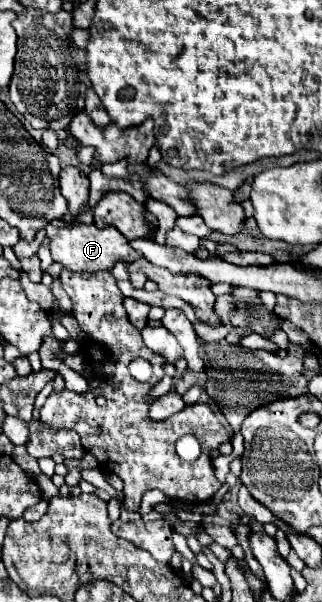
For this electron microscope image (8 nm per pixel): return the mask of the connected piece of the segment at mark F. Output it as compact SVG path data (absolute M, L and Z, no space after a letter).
M48 223L46 237L50 239L52 259L62 263L70 271L76 271L76 273L108 271L108 269L112 269L112 265L116 261L130 263L130 261L136 261L138 257L142 257L138 251L132 251L130 241L124 239L124 235L120 235L120 231L116 231L116 227L100 229L94 223L90 223L90 225L74 223L74 225L66 225L66 227L54 227Z

